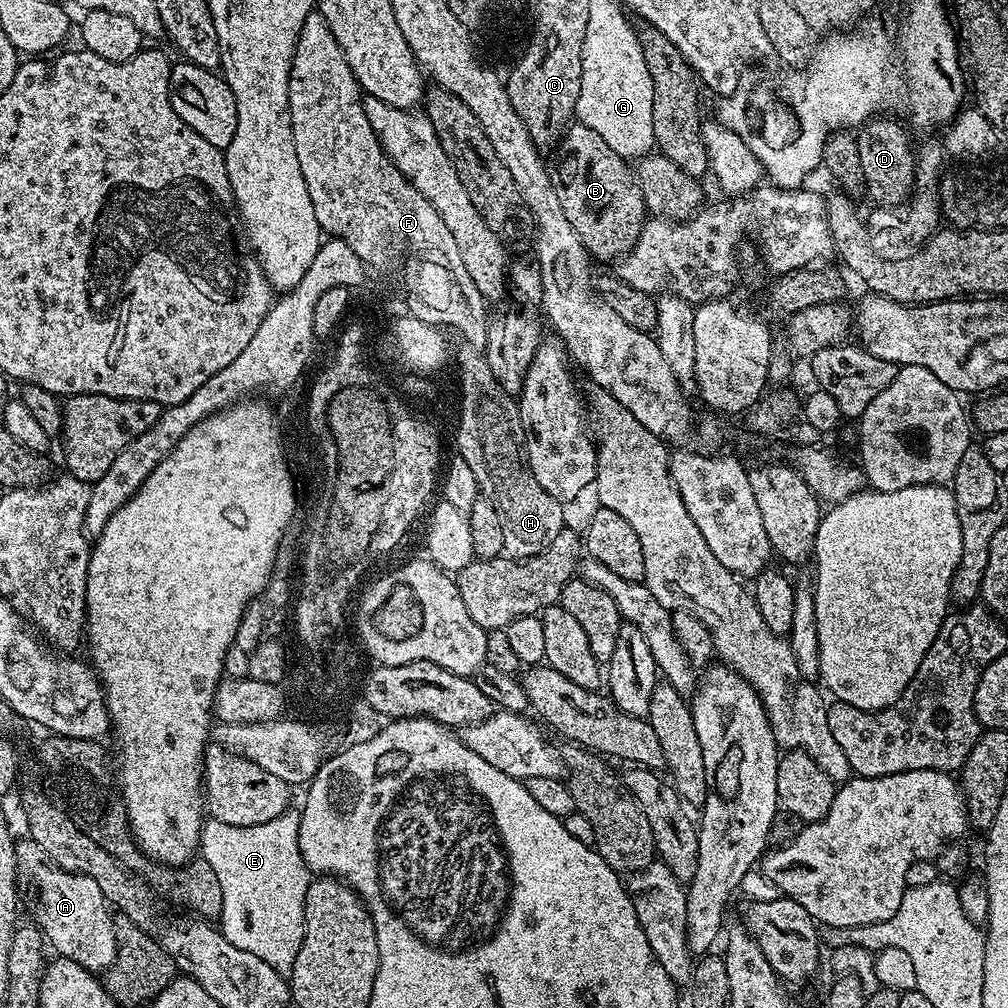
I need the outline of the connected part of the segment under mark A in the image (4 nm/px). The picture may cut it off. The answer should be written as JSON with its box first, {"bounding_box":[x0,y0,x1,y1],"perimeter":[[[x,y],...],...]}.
{"bounding_box":[16,838,116,974],"perimeter":[[[24,838],[24,841],[21,839],[17,843],[16,867],[19,875],[23,879],[25,876],[36,887],[36,900],[40,903],[38,924],[42,929],[43,939],[56,951],[57,957],[78,960],[93,974],[103,973],[116,962],[116,924],[114,919],[112,920],[110,905],[105,900],[98,882],[94,882],[94,878],[83,876],[81,872],[66,872],[56,867],[42,850],[42,846],[35,844],[31,838]]]}

